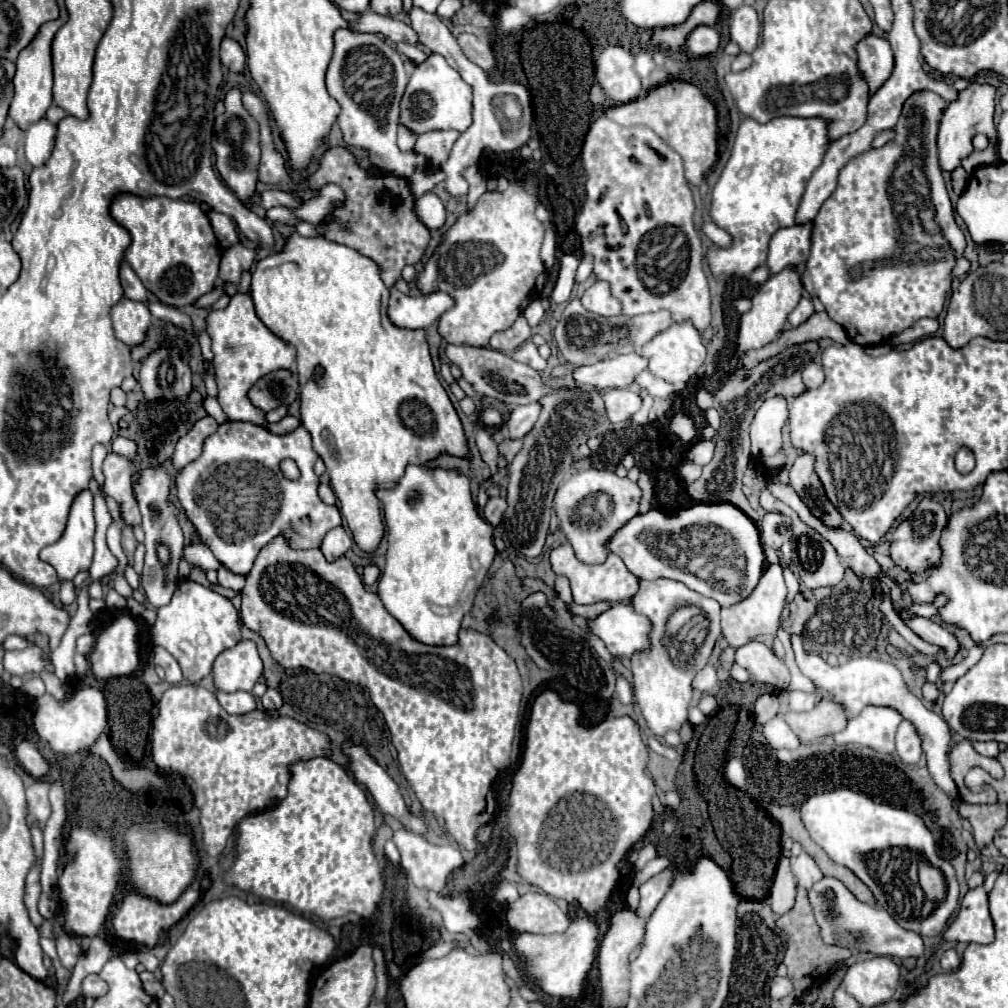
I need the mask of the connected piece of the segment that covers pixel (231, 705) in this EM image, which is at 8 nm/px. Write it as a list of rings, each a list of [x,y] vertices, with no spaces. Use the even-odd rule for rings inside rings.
[[[217,691],[217,699],[229,715],[245,715],[255,709],[255,697],[247,691],[235,691],[235,693]]]

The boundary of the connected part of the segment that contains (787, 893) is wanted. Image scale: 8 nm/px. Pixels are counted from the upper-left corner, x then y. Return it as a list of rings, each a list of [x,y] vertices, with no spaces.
[[[781,857],[777,871],[775,871],[771,895],[769,895],[769,903],[771,903],[771,909],[775,915],[783,915],[793,907],[795,887],[797,887],[797,883],[795,883],[795,877],[789,867],[789,857]]]

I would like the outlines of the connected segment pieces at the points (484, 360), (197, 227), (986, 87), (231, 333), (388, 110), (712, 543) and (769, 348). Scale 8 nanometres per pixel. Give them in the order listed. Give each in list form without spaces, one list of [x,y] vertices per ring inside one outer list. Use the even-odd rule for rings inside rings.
[[[447,345],[445,347],[445,353],[447,353],[449,361],[453,361],[455,365],[461,367],[463,377],[473,385],[473,389],[479,395],[499,399],[499,401],[503,401],[503,403],[507,403],[511,407],[539,401],[541,397],[557,391],[557,387],[547,385],[535,369],[531,369],[525,363],[515,361],[513,357],[509,357],[509,355],[501,353],[501,351],[495,351],[495,349],[489,349],[489,347],[479,347],[477,349],[477,347],[455,347],[455,345]]]
[[[117,193],[111,201],[111,217],[131,233],[131,245],[125,261],[131,265],[143,285],[153,291],[161,303],[185,307],[201,295],[213,291],[219,275],[219,241],[201,207],[185,199],[139,197]]]
[[[971,81],[967,89],[959,91],[955,101],[949,101],[939,123],[939,135],[937,135],[937,145],[939,145],[939,163],[941,169],[953,171],[959,167],[961,159],[967,157],[973,147],[971,147],[971,137],[975,133],[987,135],[991,141],[997,141],[997,131],[993,123],[993,111],[995,111],[995,97],[997,97],[997,87],[989,83],[977,83]]]
[[[235,293],[231,295],[231,301],[225,309],[209,311],[205,319],[205,331],[211,337],[211,351],[213,351],[213,363],[217,371],[217,387],[219,387],[219,405],[227,413],[231,421],[247,421],[255,425],[265,425],[263,413],[255,409],[249,399],[247,391],[253,387],[257,379],[271,371],[287,369],[293,371],[297,351],[293,345],[281,341],[277,335],[273,335],[257,317],[253,309],[253,301],[249,293]]]
[[[349,27],[337,29],[333,39],[335,51],[327,69],[327,91],[341,105],[337,121],[345,143],[349,147],[367,149],[371,163],[377,169],[409,179],[415,171],[427,165],[427,157],[415,149],[403,153],[397,147],[399,103],[409,81],[401,55],[379,35],[361,35],[349,31]]]
[[[695,503],[691,507],[679,509],[677,513],[663,513],[651,509],[647,513],[635,515],[613,539],[609,539],[609,551],[619,555],[639,579],[673,579],[685,583],[689,589],[701,593],[703,597],[715,599],[721,607],[731,607],[739,603],[757,587],[759,577],[765,567],[765,553],[759,541],[759,531],[755,531],[753,521],[731,503]]]
[[[821,311],[821,313],[813,313],[799,327],[783,331],[777,341],[761,347],[761,351],[757,351],[757,349],[749,351],[743,357],[743,365],[745,367],[755,367],[759,361],[781,353],[789,345],[797,345],[797,343],[805,343],[805,341],[819,341],[819,339],[833,339],[841,345],[849,343],[849,337],[847,337],[845,329],[839,323],[835,323],[833,319],[829,319],[829,315],[825,311]]]

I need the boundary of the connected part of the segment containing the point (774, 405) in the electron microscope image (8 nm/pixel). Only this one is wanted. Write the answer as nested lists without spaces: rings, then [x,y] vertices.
[[[771,397],[759,407],[749,429],[751,431],[751,453],[755,457],[773,455],[781,449],[783,445],[781,427],[787,415],[789,415],[787,403],[783,397]]]

